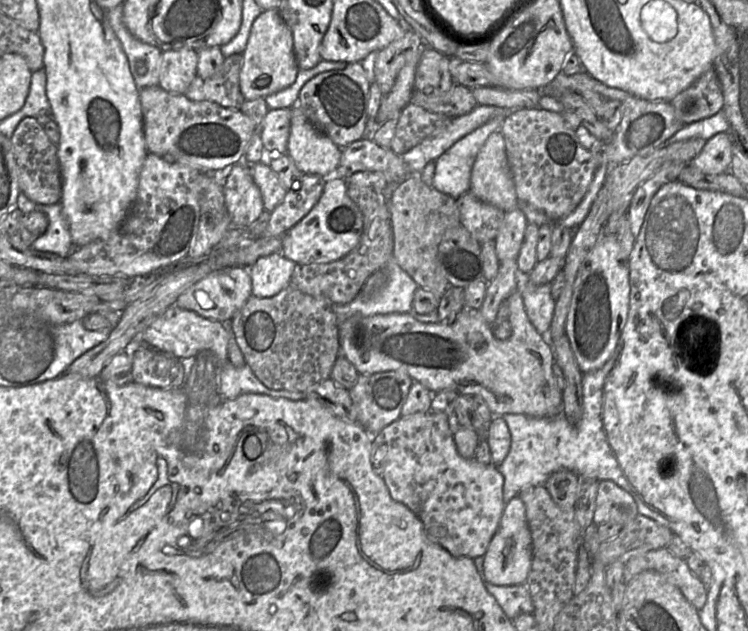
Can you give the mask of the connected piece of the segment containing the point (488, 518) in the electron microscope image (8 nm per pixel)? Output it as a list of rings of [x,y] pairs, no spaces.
[[[417,412],[408,416],[400,416],[397,420],[383,428],[379,433],[372,435],[372,447],[371,447],[371,463],[376,471],[381,475],[385,484],[387,485],[391,497],[400,503],[406,505],[411,511],[413,511],[424,525],[424,531],[427,526],[431,526],[436,531],[436,538],[431,540],[447,551],[449,551],[454,557],[469,557],[475,559],[479,556],[484,556],[489,543],[494,536],[500,523],[500,519],[504,510],[503,501],[503,475],[499,472],[498,468],[493,464],[482,464],[476,459],[465,459],[457,451],[457,447],[454,441],[454,435],[450,428],[449,416],[443,412]]]

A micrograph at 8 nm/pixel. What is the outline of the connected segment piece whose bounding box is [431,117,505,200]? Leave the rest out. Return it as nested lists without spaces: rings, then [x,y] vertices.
[[[493,117],[455,142],[435,160],[432,187],[458,199],[469,191],[471,171],[476,156],[487,138],[499,131],[503,117]]]

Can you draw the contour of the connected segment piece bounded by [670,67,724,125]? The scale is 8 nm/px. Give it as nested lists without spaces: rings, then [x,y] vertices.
[[[714,67],[674,97],[670,104],[677,118],[684,125],[709,118],[721,111],[724,106],[724,97]]]

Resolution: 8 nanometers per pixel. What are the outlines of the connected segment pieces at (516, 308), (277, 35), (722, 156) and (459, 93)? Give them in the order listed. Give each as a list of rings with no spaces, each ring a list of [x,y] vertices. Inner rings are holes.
[[[518,291],[506,299],[511,335],[505,340],[494,337],[491,326],[479,309],[463,307],[451,323],[422,323],[412,313],[391,313],[373,316],[352,315],[338,326],[340,355],[343,355],[360,375],[402,371],[432,393],[454,390],[458,394],[480,396],[487,403],[493,418],[504,414],[524,414],[531,417],[553,417],[563,412],[561,391],[552,374],[554,363],[551,342],[537,332],[530,322]]]
[[[277,9],[263,11],[253,22],[240,70],[240,90],[246,100],[279,92],[292,85],[299,67],[291,30]]]
[[[729,132],[718,133],[708,139],[699,155],[687,164],[706,174],[725,173],[731,166],[732,145]]]
[[[454,84],[442,94],[425,94],[414,89],[411,102],[429,112],[444,114],[450,118],[465,115],[478,105],[471,89],[459,84]]]

